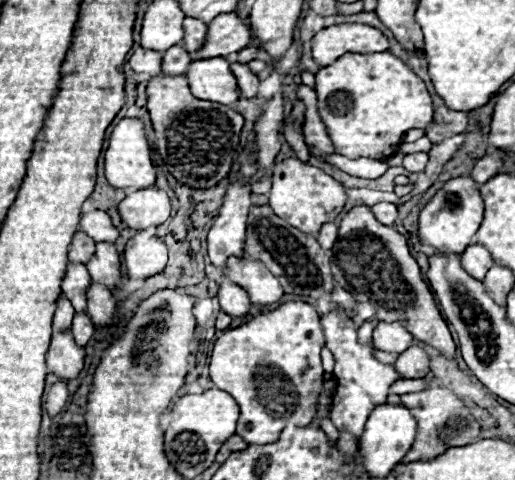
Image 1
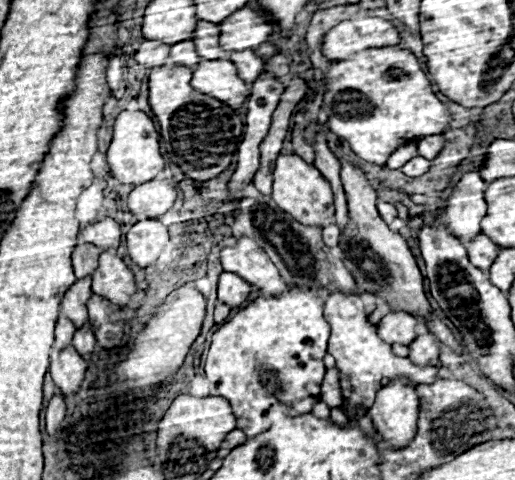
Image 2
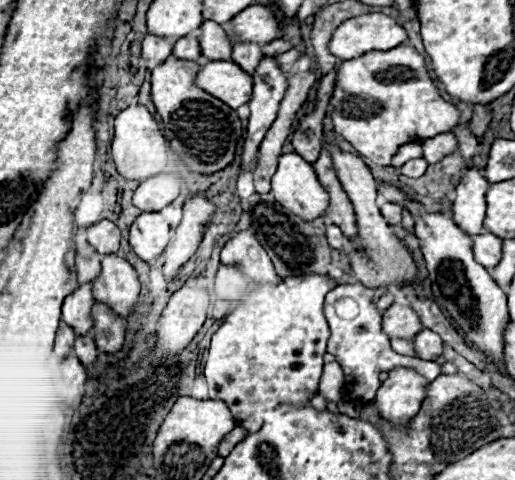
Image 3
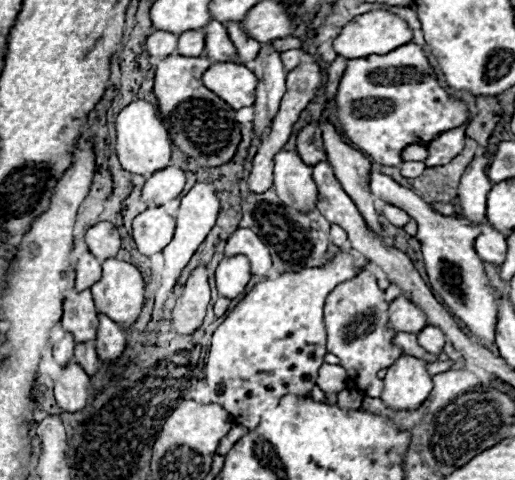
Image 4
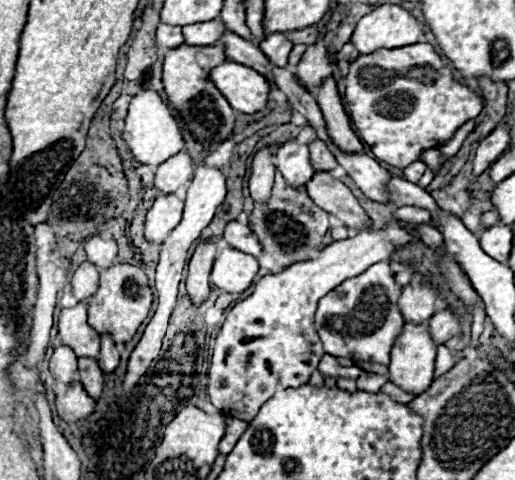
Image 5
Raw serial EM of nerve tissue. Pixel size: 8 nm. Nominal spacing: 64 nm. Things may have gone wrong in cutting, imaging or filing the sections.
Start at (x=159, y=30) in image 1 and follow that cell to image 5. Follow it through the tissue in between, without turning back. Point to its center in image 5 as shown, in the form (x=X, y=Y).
(x=197, y=3)

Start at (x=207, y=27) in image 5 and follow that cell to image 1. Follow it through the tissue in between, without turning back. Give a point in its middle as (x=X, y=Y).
(x=176, y=61)

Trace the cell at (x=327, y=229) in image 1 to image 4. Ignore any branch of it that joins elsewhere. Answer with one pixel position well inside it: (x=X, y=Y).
(x=338, y=234)

